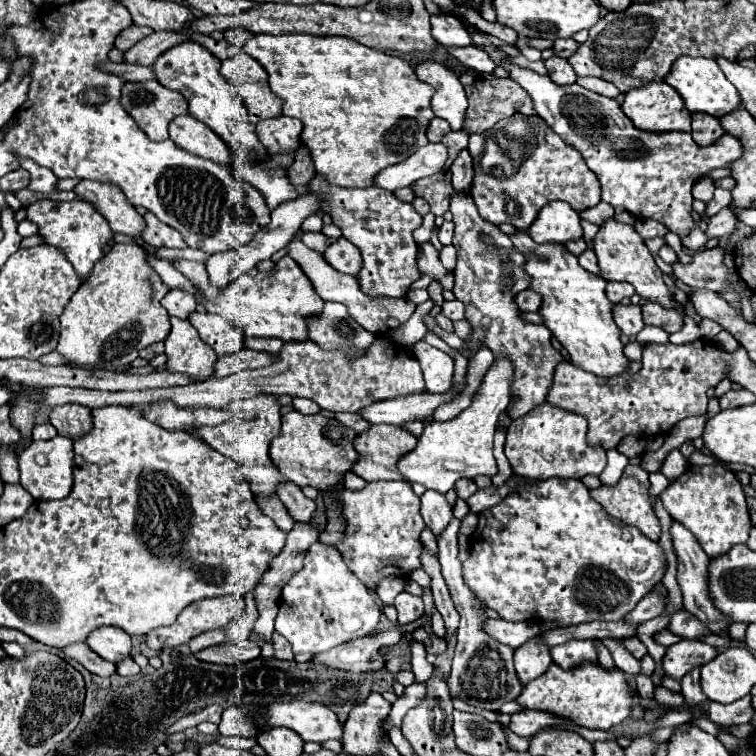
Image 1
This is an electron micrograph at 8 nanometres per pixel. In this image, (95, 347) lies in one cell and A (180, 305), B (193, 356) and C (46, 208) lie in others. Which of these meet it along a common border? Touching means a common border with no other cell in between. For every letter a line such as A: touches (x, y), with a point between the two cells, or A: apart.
A: touches (164, 306)
B: touches (169, 329)
C: touches (94, 267)

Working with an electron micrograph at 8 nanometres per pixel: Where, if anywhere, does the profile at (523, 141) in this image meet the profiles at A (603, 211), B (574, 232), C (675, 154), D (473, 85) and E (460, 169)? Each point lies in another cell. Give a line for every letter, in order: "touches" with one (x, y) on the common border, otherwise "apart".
A: touches (589, 207)
B: touches (549, 202)
C: touches (574, 148)
D: touches (501, 120)
E: touches (472, 167)

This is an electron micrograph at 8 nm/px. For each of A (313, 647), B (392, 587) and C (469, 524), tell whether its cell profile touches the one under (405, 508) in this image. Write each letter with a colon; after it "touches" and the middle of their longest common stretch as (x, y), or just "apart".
A: touches (350, 571)
B: touches (387, 576)
C: apart

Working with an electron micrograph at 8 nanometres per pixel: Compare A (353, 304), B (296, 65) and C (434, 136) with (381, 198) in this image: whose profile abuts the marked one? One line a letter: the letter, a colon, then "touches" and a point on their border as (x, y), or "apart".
A: touches (376, 295)
B: touches (339, 186)
C: apart

